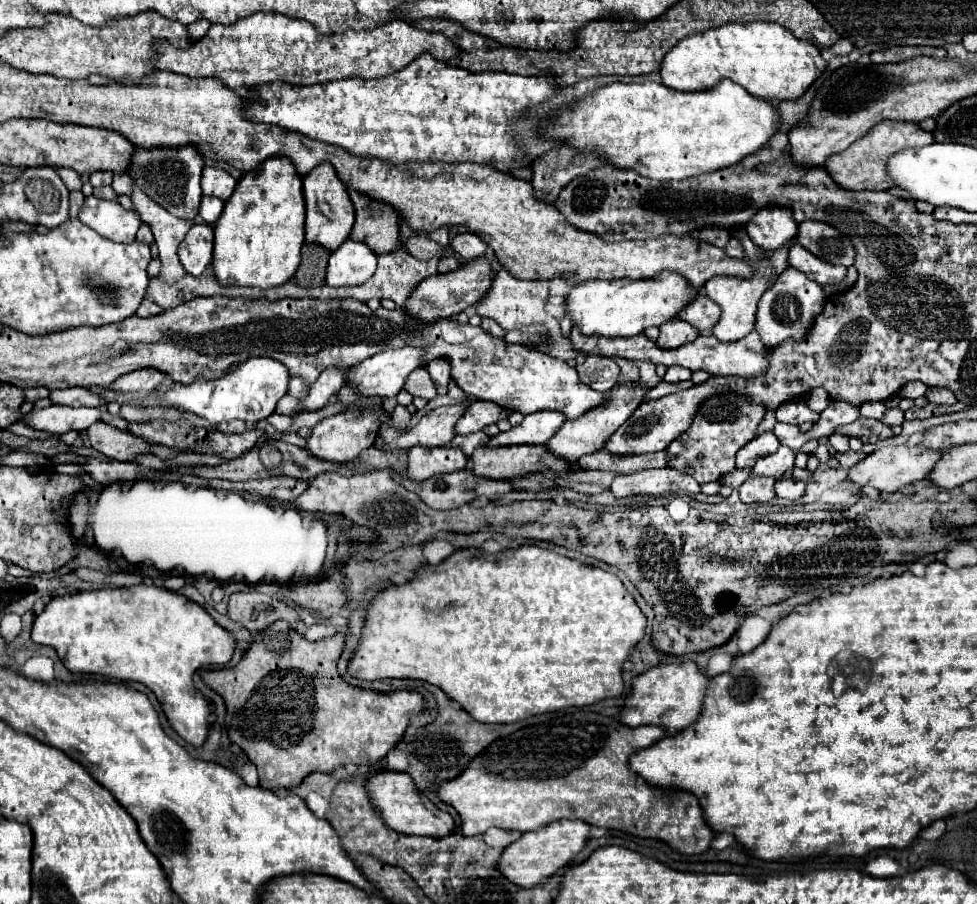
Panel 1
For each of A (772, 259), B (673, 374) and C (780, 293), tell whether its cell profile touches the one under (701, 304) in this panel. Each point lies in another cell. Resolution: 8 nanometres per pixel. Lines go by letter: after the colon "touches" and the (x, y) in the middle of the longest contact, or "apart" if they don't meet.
A: touches (716, 304)
B: apart
C: apart

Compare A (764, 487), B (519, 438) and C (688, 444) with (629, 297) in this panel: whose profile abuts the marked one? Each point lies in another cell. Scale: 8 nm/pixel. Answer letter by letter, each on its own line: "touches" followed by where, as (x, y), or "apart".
A: apart
B: apart
C: apart

